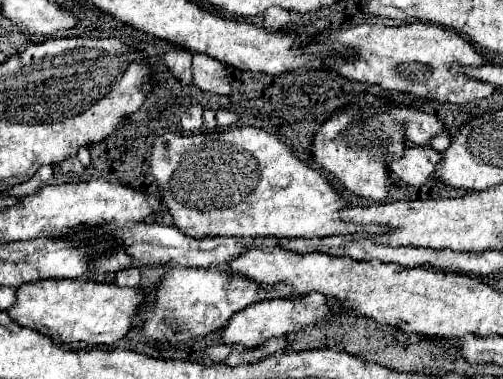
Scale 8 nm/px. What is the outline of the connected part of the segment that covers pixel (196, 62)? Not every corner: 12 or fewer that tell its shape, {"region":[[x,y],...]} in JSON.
{"region":[[193,55],[193,83],[207,93],[233,95],[227,67]]}

